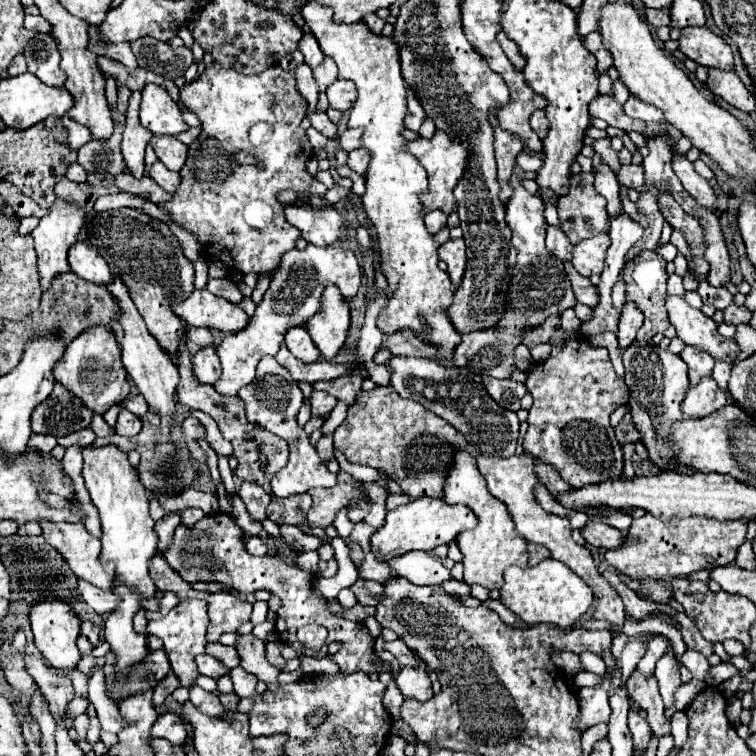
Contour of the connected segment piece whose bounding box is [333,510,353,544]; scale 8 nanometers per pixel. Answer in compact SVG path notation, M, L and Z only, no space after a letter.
M343 510L343 512L337 514L333 526L337 528L337 534L339 534L347 544L349 544L349 534L351 534L351 530L353 530L353 524L351 524L349 518L347 518L347 510Z

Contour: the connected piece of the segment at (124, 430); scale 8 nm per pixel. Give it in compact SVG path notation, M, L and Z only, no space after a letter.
M121 408L115 432L121 436L135 436L139 434L139 430L141 430L141 420L135 414L131 414L127 408Z

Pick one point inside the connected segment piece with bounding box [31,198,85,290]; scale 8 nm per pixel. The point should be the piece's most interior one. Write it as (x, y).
(58, 230)

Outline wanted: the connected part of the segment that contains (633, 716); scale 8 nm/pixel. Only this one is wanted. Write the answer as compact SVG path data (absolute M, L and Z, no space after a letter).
M631 710L629 712L629 730L631 730L631 736L633 736L633 744L635 744L635 752L645 752L649 742L651 742L651 736L653 732L649 730L649 724L643 716L637 714L637 710Z

